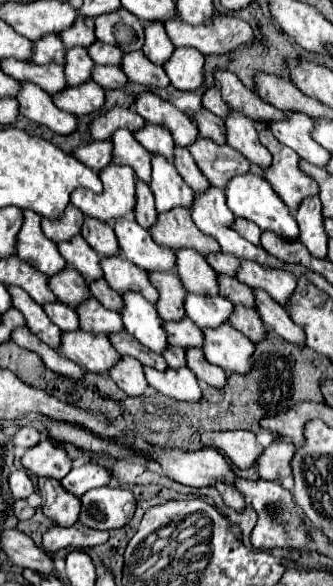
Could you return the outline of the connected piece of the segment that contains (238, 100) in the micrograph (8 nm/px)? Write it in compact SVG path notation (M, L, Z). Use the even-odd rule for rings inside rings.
M215 70L213 72L219 90L223 94L223 100L229 104L231 110L239 110L245 116L257 120L257 122L273 122L273 120L285 120L287 114L283 110L277 110L269 106L265 100L257 98L253 90L243 86L243 82L227 70Z

